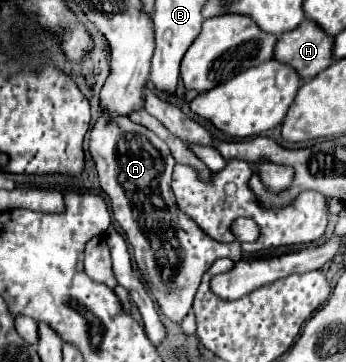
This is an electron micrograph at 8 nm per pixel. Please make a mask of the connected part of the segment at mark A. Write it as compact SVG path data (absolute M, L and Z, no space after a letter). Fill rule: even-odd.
M100 110L90 130L90 154L96 162L100 188L110 198L112 216L132 246L146 286L158 302L160 312L180 324L188 316L202 274L212 262L216 258L242 260L240 242L214 242L190 216L180 214L170 190L170 176L176 162L166 142L128 116L110 118L106 110Z

